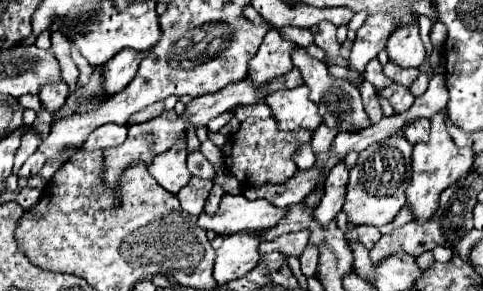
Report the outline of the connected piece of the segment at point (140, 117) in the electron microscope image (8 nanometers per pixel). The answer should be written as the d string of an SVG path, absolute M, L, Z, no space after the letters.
M155 103L155 105L147 106L143 110L131 115L127 121L127 125L131 126L133 123L145 123L146 121L153 119L153 117L161 115L163 111L165 111L163 103Z

